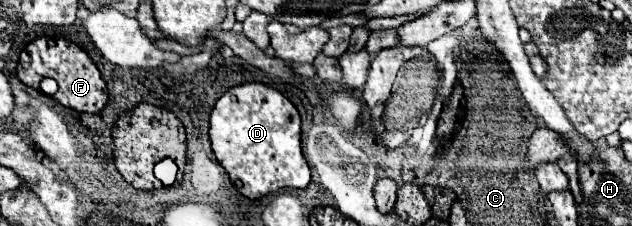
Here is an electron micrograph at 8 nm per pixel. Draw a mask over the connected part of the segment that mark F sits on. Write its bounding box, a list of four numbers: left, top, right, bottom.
[17,38,107,114]

